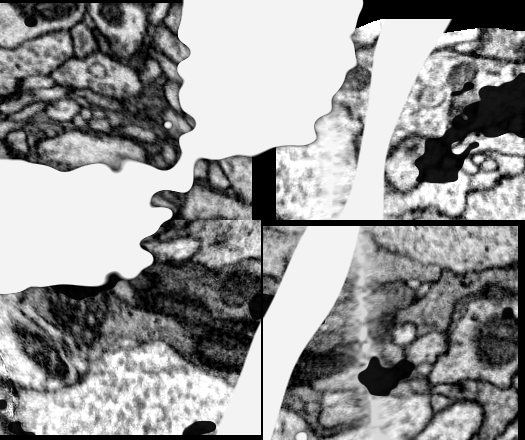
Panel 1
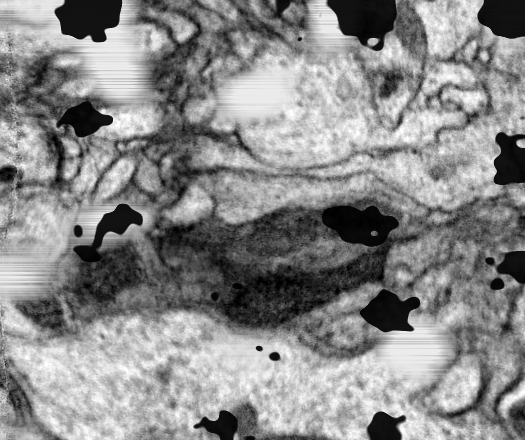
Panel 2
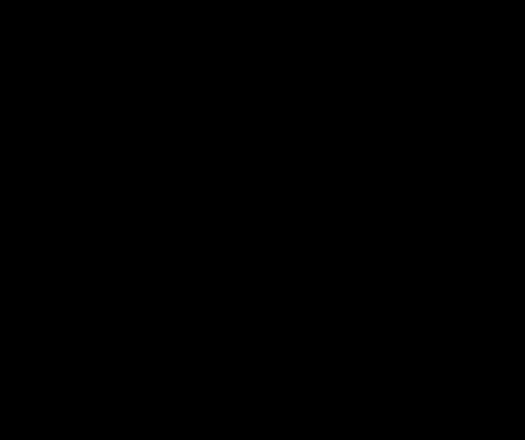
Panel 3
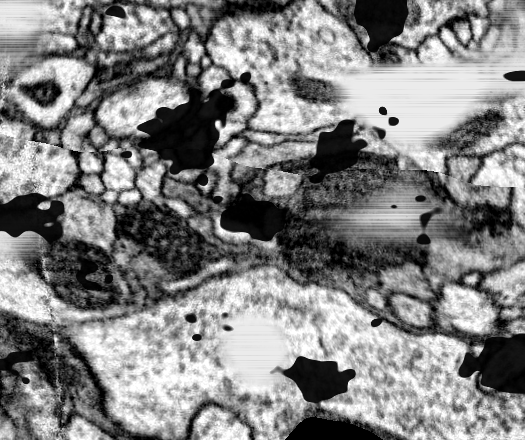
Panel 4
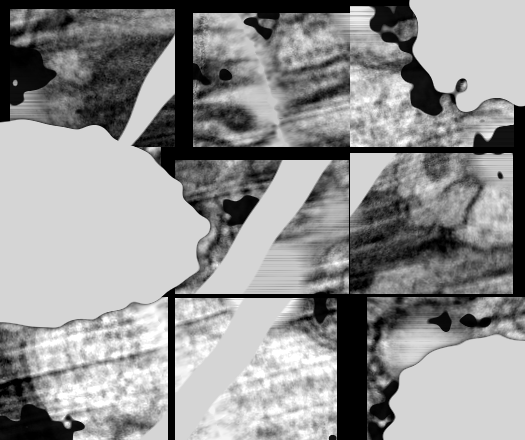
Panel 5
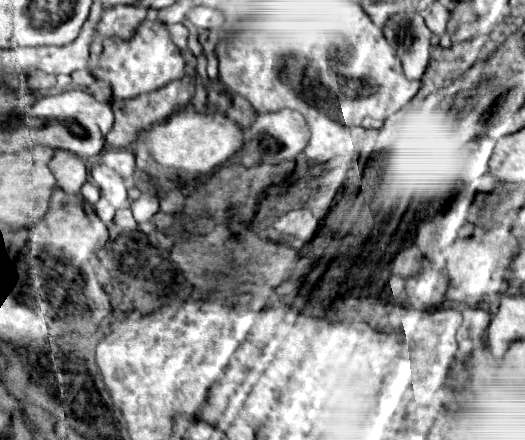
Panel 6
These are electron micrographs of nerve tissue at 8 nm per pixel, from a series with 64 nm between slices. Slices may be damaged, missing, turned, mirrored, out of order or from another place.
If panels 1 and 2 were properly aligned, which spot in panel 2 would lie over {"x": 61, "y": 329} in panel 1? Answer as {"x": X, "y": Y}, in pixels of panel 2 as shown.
{"x": 72, "y": 295}

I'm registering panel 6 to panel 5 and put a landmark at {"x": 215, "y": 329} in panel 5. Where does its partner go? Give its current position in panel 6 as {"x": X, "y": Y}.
{"x": 286, "y": 353}

